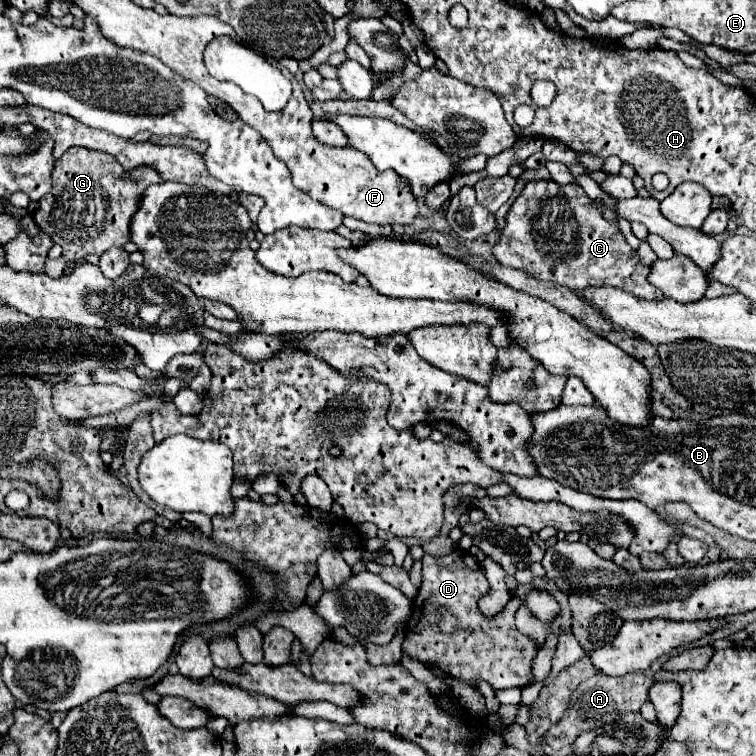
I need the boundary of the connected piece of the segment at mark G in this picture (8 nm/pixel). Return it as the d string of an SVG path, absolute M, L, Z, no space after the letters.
M69 148L53 168L53 190L39 200L39 212L33 216L37 226L63 248L63 256L77 262L89 254L103 254L113 246L129 242L129 220L141 204L145 188L161 184L159 172L149 166L133 170L121 168L113 156L89 148Z

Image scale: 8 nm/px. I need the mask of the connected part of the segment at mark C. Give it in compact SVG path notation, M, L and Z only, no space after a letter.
M527 182L519 198L511 204L505 216L505 228L491 252L501 266L511 266L527 276L557 282L571 290L615 286L633 292L637 298L663 298L663 294L647 282L649 266L639 262L637 252L627 244L619 228L603 218L601 208L591 206L591 198L577 182Z

